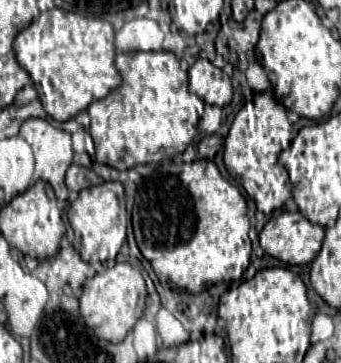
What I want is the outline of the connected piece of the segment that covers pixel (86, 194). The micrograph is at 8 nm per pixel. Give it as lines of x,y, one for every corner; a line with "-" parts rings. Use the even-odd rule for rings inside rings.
118,181
103,182
88,189
82,189
78,199
68,209
68,221
74,229
78,253
84,261
98,259
112,265
120,247
126,241
126,195
124,185

